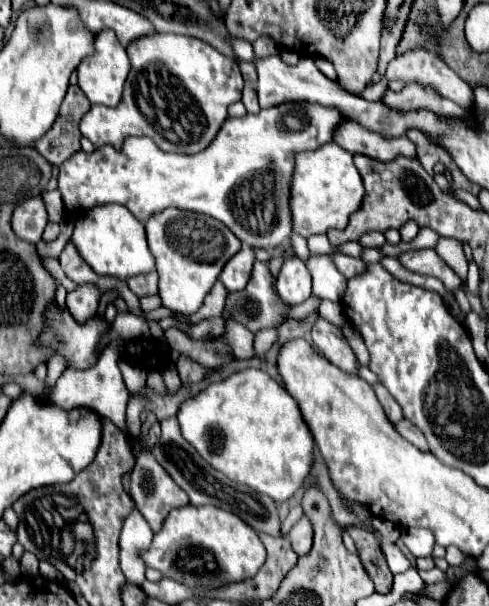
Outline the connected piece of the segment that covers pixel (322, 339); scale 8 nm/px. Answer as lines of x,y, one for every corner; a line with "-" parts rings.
320,317
312,329
312,341
318,347
318,353
324,355
330,363
334,363
336,367
340,367
346,373
358,375
360,363
358,363
354,351
350,349
350,345
346,343
342,331
336,325
332,325

